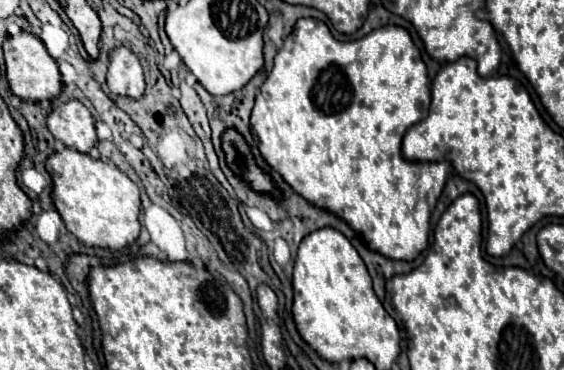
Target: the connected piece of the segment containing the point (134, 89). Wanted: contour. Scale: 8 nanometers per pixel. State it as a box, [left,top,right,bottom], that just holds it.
[106,47,144,99]

